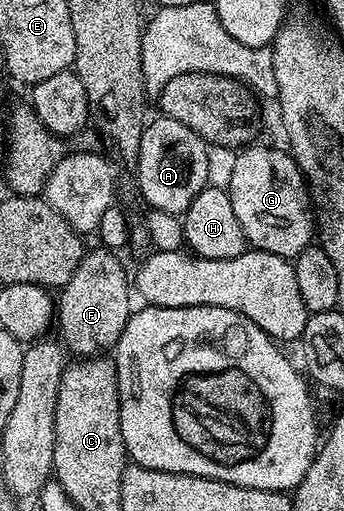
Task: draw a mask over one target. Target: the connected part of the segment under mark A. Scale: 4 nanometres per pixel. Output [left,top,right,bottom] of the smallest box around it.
[136,115,210,217]

